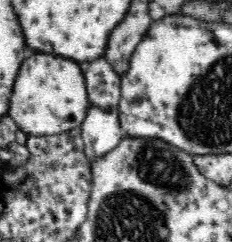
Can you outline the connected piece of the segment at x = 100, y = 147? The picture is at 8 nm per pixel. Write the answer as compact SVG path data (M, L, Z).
M90 105L81 125L84 151L89 162L96 162L110 150L114 150L125 136L120 127L119 111L103 110Z

